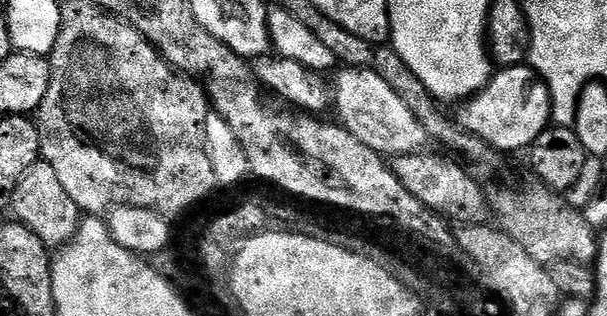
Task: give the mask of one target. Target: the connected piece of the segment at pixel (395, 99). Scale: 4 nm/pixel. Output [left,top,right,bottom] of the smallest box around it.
[332,67,428,159]

